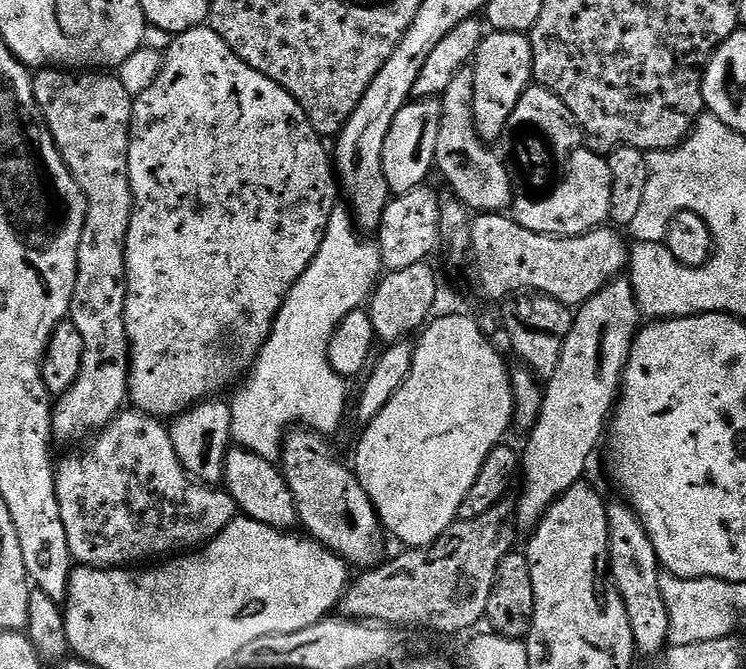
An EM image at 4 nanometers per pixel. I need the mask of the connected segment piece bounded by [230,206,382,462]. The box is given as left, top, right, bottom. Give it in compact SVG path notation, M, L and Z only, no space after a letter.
M337 206L332 211L318 254L312 259L302 278L298 278L296 285L288 291L262 350L252 365L252 371L243 377L242 383L235 389L236 397L231 397L232 439L239 447L276 462L279 461L284 446L284 437L293 426L306 422L307 427L321 434L339 430L340 423L344 420L344 411L347 408L349 411L350 400L348 404L345 377L337 374L330 366L330 338L342 318L346 318L346 314L361 307L371 297L382 272L379 247L373 241L371 244L363 238L368 239L358 231L353 213L347 207Z

